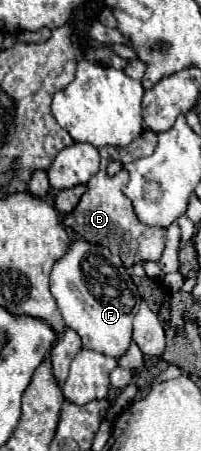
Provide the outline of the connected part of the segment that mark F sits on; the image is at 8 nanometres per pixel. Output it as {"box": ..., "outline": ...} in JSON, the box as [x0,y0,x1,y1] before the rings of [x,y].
{"box":[50,241,142,359],"outline":[[[74,241],[50,273],[50,291],[66,327],[80,335],[84,349],[92,349],[114,359],[120,359],[128,351],[132,343],[132,319],[142,299],[122,261],[106,247],[92,245],[88,241]]]}

